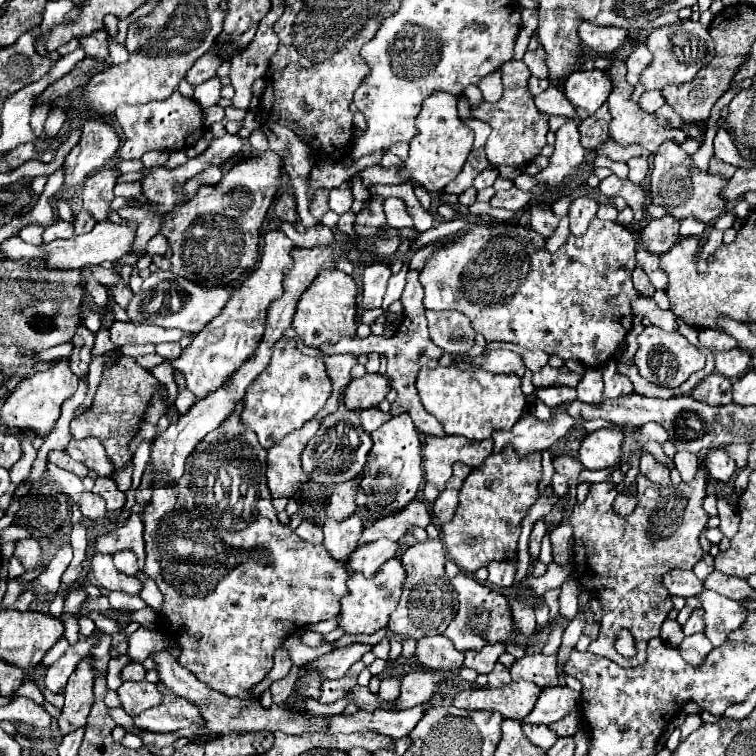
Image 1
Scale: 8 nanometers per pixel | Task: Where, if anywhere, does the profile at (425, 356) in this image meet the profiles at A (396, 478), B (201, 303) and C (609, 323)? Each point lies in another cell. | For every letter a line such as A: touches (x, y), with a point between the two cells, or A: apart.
A: touches (407, 414)
B: apart
C: touches (423, 291)

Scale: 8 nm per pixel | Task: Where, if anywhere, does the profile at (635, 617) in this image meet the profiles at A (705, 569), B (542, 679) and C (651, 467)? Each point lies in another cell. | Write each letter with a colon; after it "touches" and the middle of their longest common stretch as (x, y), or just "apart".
A: touches (698, 562)
B: apart
C: touches (653, 481)

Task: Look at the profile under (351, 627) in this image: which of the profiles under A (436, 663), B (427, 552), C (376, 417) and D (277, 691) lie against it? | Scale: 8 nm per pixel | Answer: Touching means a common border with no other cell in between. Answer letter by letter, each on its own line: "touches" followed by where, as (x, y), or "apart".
A: apart
B: touches (401, 590)
C: apart
D: apart

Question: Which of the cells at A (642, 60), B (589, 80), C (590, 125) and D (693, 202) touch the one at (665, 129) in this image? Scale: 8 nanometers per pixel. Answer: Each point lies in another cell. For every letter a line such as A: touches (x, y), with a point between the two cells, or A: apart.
A: touches (625, 76)
B: touches (612, 85)
C: touches (610, 119)
D: touches (658, 148)

